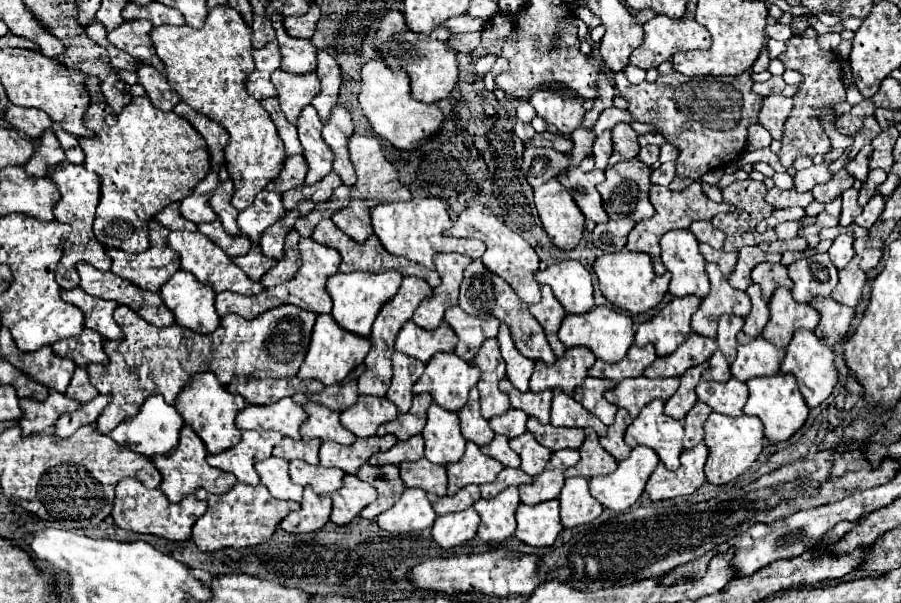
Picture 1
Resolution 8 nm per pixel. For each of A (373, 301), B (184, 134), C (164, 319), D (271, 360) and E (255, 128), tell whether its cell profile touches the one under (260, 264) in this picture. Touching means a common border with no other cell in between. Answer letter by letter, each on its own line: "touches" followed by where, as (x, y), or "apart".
A: apart
B: apart
C: apart
D: apart
E: apart

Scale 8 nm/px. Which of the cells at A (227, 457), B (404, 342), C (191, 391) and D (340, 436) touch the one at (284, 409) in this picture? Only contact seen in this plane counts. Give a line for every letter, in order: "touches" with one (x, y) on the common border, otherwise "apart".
A: touches (263, 429)
B: apart
C: touches (236, 416)
D: touches (302, 422)

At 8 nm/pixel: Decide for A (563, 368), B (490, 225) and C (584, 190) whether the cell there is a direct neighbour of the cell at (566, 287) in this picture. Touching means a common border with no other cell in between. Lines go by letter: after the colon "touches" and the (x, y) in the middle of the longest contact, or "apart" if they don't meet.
A: apart
B: touches (535, 279)
C: apart

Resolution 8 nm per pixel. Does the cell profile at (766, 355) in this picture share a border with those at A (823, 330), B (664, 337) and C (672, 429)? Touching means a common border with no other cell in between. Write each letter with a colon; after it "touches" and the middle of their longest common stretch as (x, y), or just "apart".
A: apart
B: apart
C: apart

